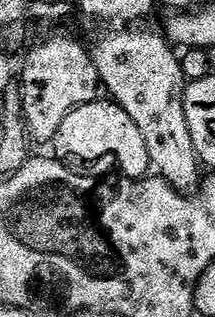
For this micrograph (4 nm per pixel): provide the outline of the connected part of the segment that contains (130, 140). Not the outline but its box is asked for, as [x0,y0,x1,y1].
[51,100,151,180]

